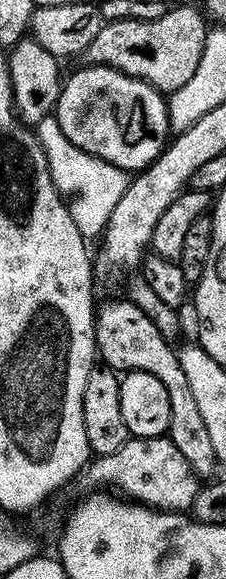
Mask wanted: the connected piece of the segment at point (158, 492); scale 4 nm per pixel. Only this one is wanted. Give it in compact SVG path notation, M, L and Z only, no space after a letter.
M166 435L131 437L116 455L94 457L84 470L85 477L88 484L94 485L90 487L113 487L123 498L163 511L193 510L200 488L198 474Z

